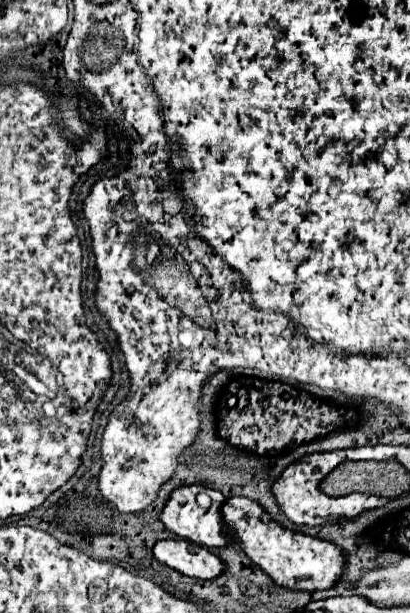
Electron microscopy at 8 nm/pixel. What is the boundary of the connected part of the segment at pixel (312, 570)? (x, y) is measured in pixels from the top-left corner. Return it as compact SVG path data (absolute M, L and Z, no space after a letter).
M230 497L222 507L222 515L236 545L242 547L246 555L258 567L262 567L262 571L266 571L276 585L286 589L316 591L330 589L342 579L346 553L338 545L286 529L284 525L276 523L260 503L246 497Z

